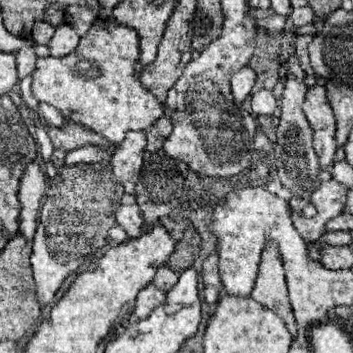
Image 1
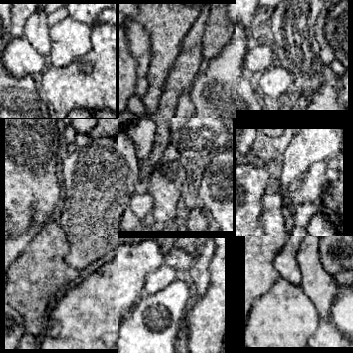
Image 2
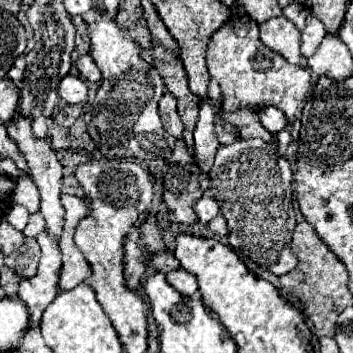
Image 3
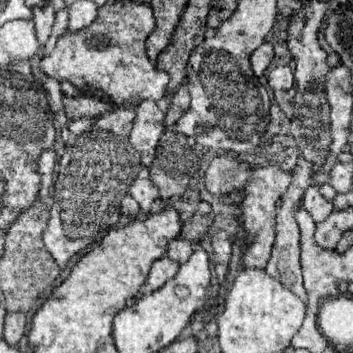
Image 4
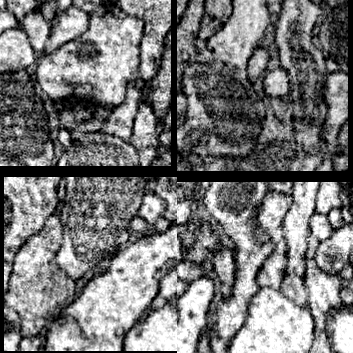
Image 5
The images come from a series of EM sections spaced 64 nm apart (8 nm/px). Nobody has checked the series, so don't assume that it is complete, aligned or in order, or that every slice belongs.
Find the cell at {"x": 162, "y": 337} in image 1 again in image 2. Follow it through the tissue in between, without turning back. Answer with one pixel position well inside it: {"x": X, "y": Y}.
{"x": 144, "y": 343}

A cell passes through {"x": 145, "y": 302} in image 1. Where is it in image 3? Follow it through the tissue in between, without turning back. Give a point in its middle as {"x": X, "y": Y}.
{"x": 185, "y": 282}

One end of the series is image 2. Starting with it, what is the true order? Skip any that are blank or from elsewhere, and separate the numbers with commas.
2, 3, 5, 4, 1

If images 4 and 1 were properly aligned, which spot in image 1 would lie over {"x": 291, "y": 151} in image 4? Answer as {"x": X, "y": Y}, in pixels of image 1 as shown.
{"x": 275, "y": 174}

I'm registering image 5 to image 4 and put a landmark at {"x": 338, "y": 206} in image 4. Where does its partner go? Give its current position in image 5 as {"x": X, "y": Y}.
{"x": 345, "y": 221}

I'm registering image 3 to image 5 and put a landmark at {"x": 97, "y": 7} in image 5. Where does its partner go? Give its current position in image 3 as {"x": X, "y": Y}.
{"x": 249, "y": 18}

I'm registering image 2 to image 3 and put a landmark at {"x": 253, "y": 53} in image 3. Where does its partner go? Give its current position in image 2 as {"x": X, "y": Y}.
{"x": 97, "y": 57}

